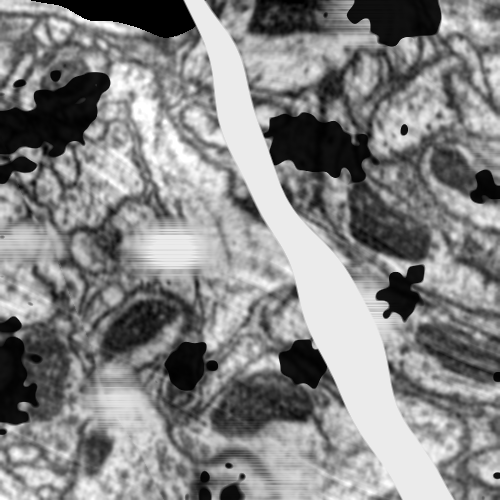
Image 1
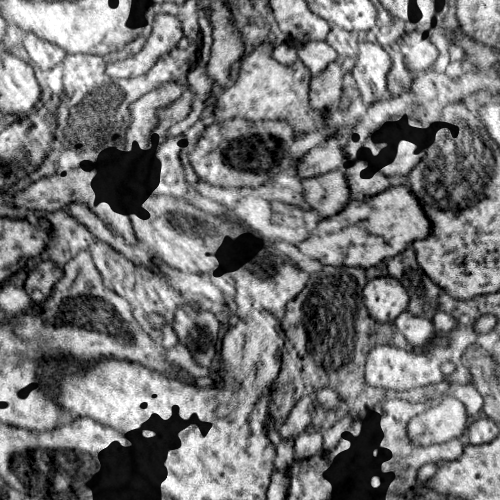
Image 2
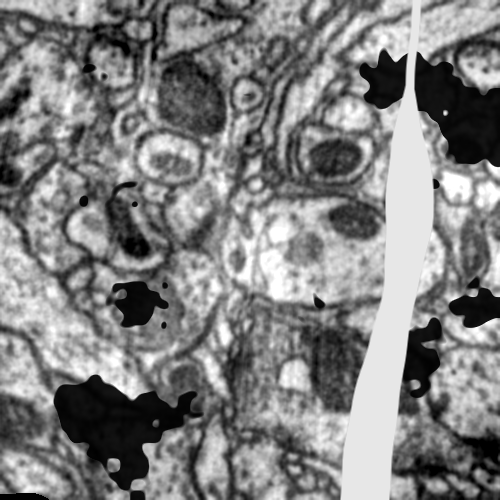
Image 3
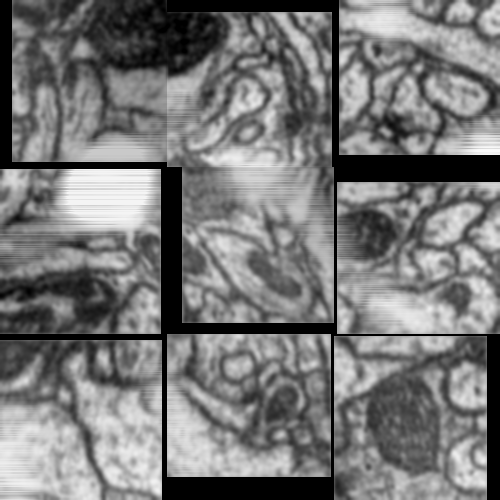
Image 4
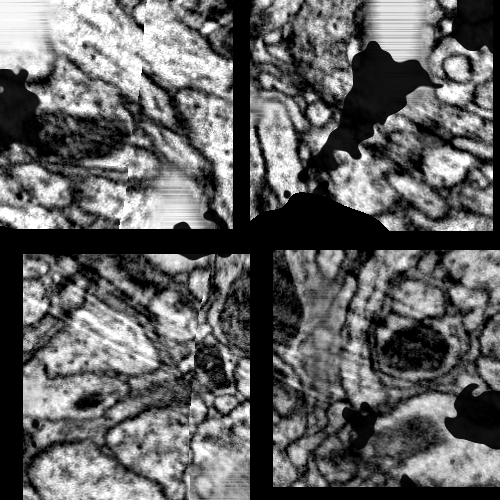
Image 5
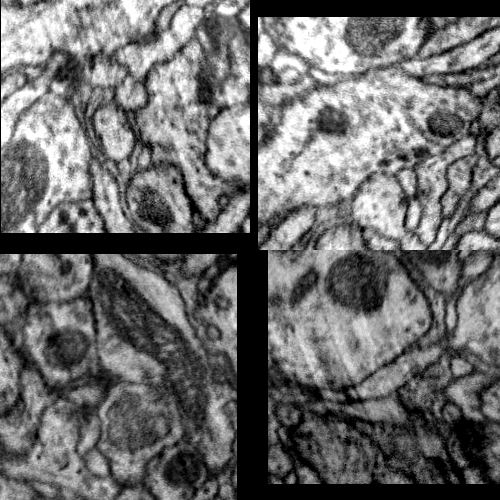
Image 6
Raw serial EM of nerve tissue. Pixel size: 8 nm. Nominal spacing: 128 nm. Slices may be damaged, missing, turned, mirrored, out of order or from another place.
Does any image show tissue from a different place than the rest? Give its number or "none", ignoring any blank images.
none

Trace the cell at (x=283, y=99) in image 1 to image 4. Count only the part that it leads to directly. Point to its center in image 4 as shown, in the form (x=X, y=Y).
(x=205, y=180)

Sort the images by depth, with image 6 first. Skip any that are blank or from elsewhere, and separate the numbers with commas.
6, 3, 5, 4, 2, 1

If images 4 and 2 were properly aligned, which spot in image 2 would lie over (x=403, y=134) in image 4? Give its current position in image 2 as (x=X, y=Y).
(x=305, y=59)

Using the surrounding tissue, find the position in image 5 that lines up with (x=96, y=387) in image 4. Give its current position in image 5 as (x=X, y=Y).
(x=102, y=492)

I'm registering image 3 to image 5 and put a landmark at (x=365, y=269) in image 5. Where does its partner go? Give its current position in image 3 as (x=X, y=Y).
(x=287, y=79)

